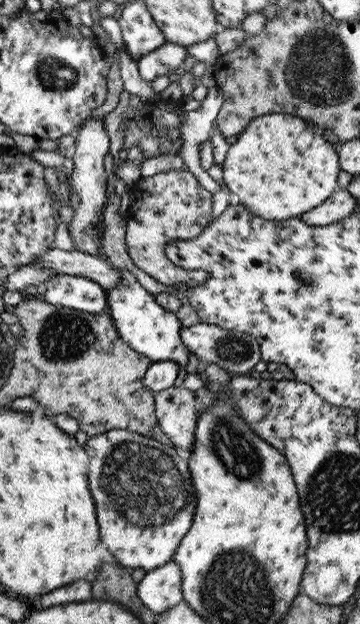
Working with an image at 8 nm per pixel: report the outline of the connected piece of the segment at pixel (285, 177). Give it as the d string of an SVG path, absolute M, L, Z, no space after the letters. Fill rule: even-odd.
M267 114L251 120L242 130L241 134L237 135L237 140L234 144L230 145L226 157L223 161L222 166L222 179L221 181L227 187L227 190L230 190L230 194L233 198L233 202L241 204L255 216L259 218L264 218L268 221L282 221L287 220L288 218L293 218L315 208L320 202L323 202L328 196L331 196L331 193L337 188L337 175L339 174L339 165L338 165L338 154L334 150L331 142L327 142L324 136L321 134L315 134L315 130L311 128L310 124L299 119L298 117L287 115L287 114ZM303 134L307 134L307 144L303 142Z

